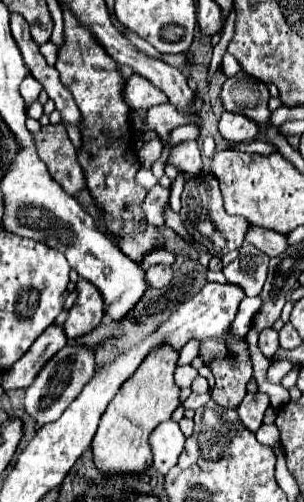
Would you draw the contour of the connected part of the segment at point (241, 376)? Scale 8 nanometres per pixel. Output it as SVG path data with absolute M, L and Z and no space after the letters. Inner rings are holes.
M229 329L219 339L199 341L199 357L203 359L205 367L211 367L211 373L215 377L215 387L211 391L211 399L217 405L221 405L221 407L235 409L243 401L243 397L247 393L245 391L247 381L253 377L253 367L251 367L251 357L249 357L247 341L241 339L241 337L233 337L233 333Z

